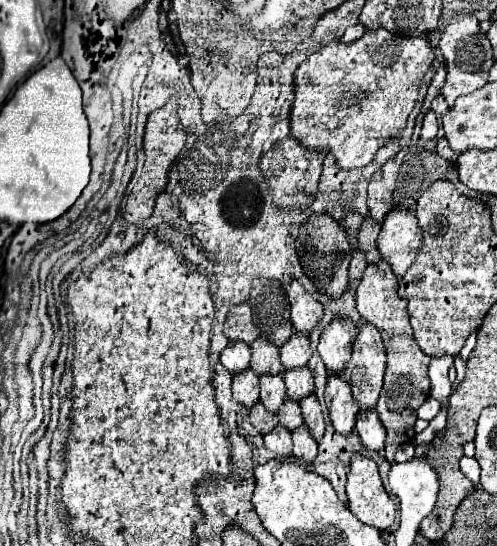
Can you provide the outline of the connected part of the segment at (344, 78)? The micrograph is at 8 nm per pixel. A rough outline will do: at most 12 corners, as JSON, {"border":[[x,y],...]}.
{"border":[[384,28],[294,72],[290,136],[368,166],[434,52]]}

